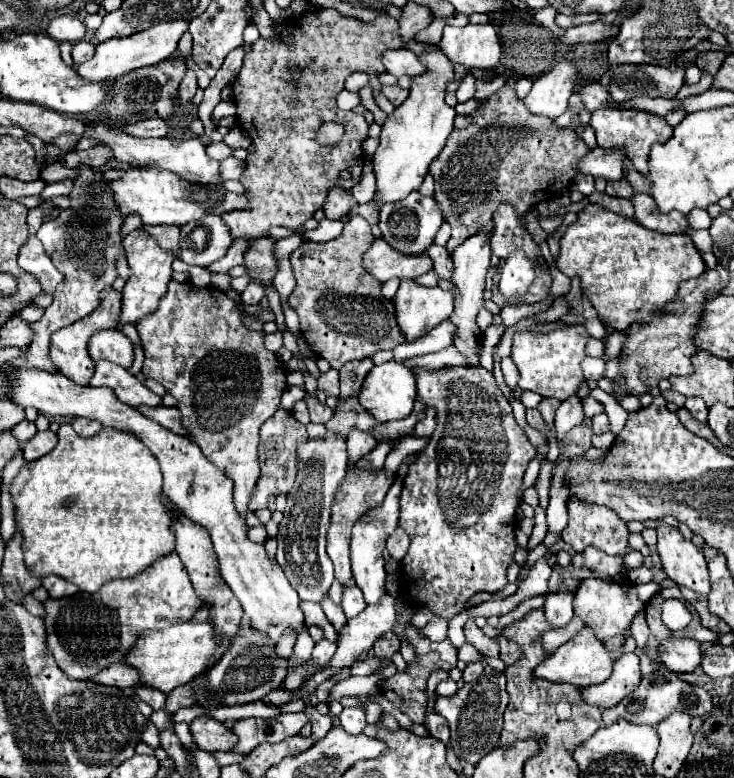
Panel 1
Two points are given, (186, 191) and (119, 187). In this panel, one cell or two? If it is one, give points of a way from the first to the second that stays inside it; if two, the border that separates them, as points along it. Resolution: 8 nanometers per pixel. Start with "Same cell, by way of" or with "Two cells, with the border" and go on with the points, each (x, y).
Same cell, by way of (168, 195)

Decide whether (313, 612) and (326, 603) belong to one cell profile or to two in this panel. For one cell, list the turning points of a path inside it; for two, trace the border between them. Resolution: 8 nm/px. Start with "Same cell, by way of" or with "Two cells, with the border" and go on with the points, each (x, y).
Two cells, with the border (320, 603), (327, 619), (334, 626), (337, 632)

